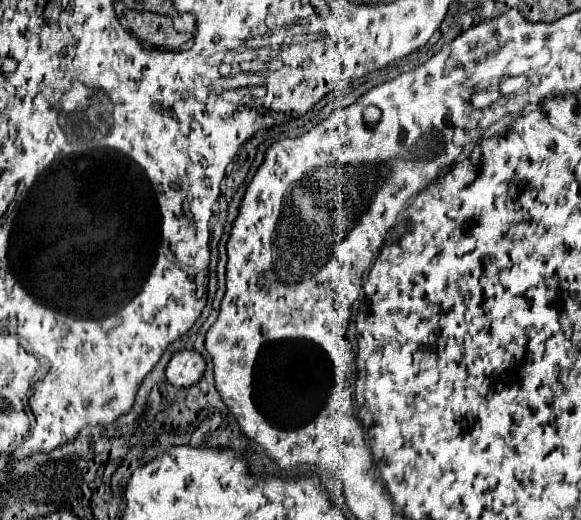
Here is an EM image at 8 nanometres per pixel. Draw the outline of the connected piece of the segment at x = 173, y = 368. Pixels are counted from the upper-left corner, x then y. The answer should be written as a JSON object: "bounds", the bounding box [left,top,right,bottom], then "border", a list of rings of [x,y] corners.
{"bounds":[166,350,206,388],"border":[[[180,350],[176,352],[168,366],[166,366],[166,378],[176,388],[186,388],[196,384],[204,374],[206,362],[204,356],[196,350]]]}

